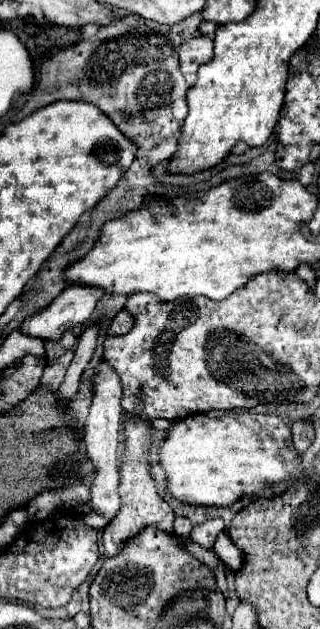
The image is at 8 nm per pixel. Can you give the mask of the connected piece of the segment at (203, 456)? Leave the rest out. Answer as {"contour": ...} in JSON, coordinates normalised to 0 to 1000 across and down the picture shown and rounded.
{"contour":[[[788,652],[700,655],[688,665],[613,658],[550,671],[500,709],[500,738],[519,750],[519,769],[550,795],[625,804],[725,804],[763,789],[794,789],[844,769],[919,760],[938,722],[913,706],[913,687],[888,668]]]}

